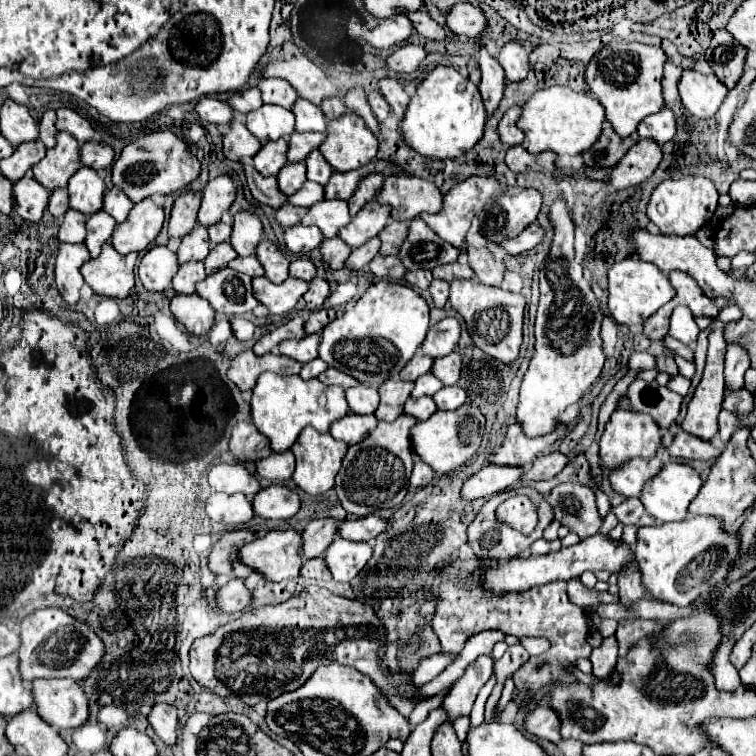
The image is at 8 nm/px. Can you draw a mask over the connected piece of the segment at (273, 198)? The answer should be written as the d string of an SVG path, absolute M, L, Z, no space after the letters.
M245 163L245 173L247 173L247 183L251 189L251 195L261 205L269 205L273 209L279 209L281 205L287 203L285 193L281 193L281 189L277 189L275 177L263 177L251 163Z

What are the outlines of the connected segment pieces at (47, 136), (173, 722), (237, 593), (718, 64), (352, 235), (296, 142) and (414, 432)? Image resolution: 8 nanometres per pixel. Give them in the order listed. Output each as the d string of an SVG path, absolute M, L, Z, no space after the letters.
M47 109L39 121L39 139L47 145L47 147L53 147L55 145L55 111L53 109Z
M159 703L151 709L149 713L149 723L153 725L155 733L161 737L161 741L165 745L175 745L177 743L177 729L179 729L179 717L177 717L177 709L167 705L167 703Z
M231 579L229 583L225 583L219 591L217 591L217 601L221 611L225 613L235 613L241 611L245 607L251 605L251 591L245 587L245 583L241 579Z
M719 29L711 39L711 45L705 57L707 57L707 63L713 67L715 75L725 85L729 85L729 89L733 89L743 75L747 49L743 49L743 45L737 43L737 39L733 39L731 33L727 33L725 29Z
M373 199L351 219L351 223L345 229L341 229L339 237L351 249L357 249L361 247L361 243L375 237L389 223L389 219L391 219L389 205L381 205Z
M293 133L289 139L289 151L287 151L289 163L305 161L309 151L319 149L321 141L325 141L325 133Z
M465 403L461 405L461 409L435 411L427 421L417 421L411 429L411 445L421 461L425 461L435 473L443 475L455 471L457 467L467 463L473 455L477 455L477 451L481 449L483 435L485 435L483 413L475 405Z

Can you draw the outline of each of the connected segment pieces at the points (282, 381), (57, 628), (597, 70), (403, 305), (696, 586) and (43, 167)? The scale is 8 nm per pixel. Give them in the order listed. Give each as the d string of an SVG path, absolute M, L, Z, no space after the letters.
M263 373L257 379L257 385L253 389L251 397L251 417L261 435L265 435L271 441L271 449L277 453L287 451L295 439L299 437L301 429L311 425L321 433L329 431L329 425L347 415L349 407L345 401L345 389L343 387L329 387L323 385L319 379L301 379L299 375L281 377L277 373Z
M39 609L21 621L21 647L19 647L19 673L21 679L31 683L35 679L69 677L73 681L85 681L91 671L101 663L105 655L105 643L87 625L79 623L63 609Z
M609 43L603 47L587 65L587 83L589 89L597 95L605 107L607 119L621 137L635 133L637 125L651 113L661 111L661 79L663 63L667 55L661 47L649 47L643 43Z
M379 281L357 299L353 313L343 313L323 329L319 357L363 385L381 385L399 375L427 335L429 305L411 287Z
M687 517L681 523L663 523L653 527L639 527L635 559L643 575L649 595L659 601L689 605L729 575L729 565L737 561L737 533L725 533L725 525L717 517Z
M57 133L57 145L47 149L45 157L31 167L35 179L49 191L57 187L67 187L69 177L81 167L79 143L69 133Z

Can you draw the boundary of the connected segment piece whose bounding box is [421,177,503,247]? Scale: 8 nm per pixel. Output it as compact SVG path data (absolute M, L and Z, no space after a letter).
M469 177L465 181L459 181L445 197L443 197L443 209L435 215L421 215L425 219L425 223L447 243L459 247L461 241L465 239L473 217L479 213L479 205L485 205L487 199L501 195L503 193L503 185L495 179L495 177Z

